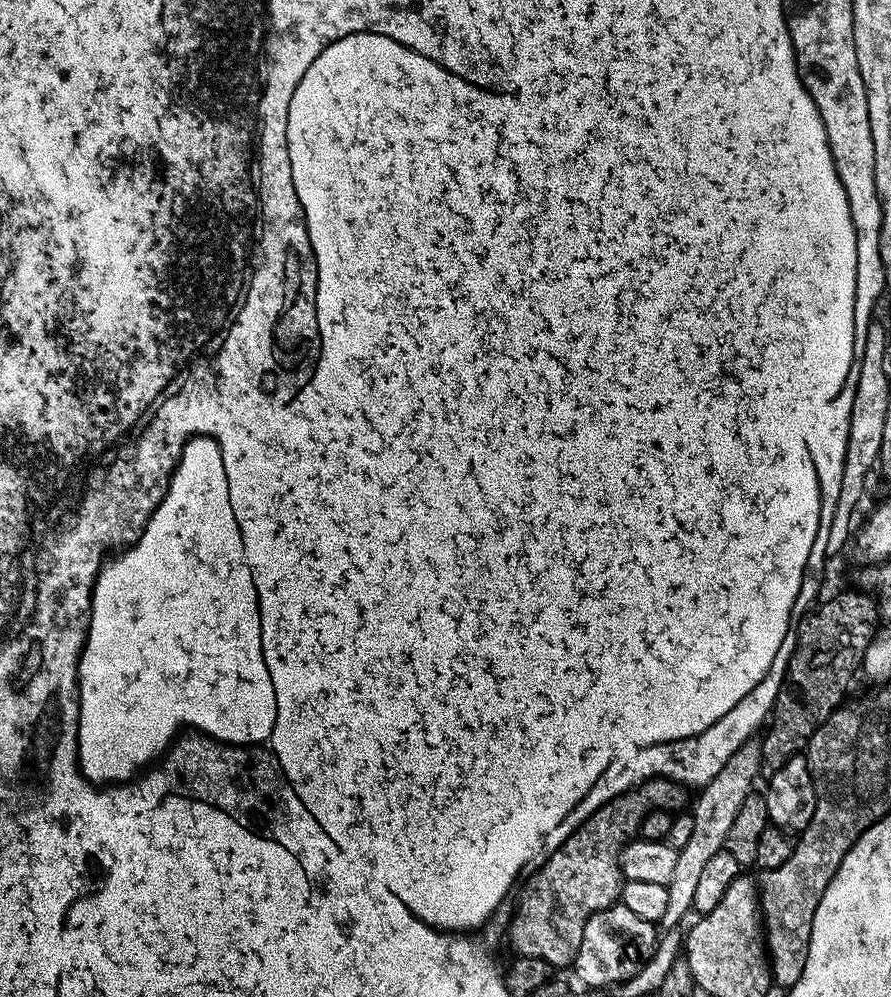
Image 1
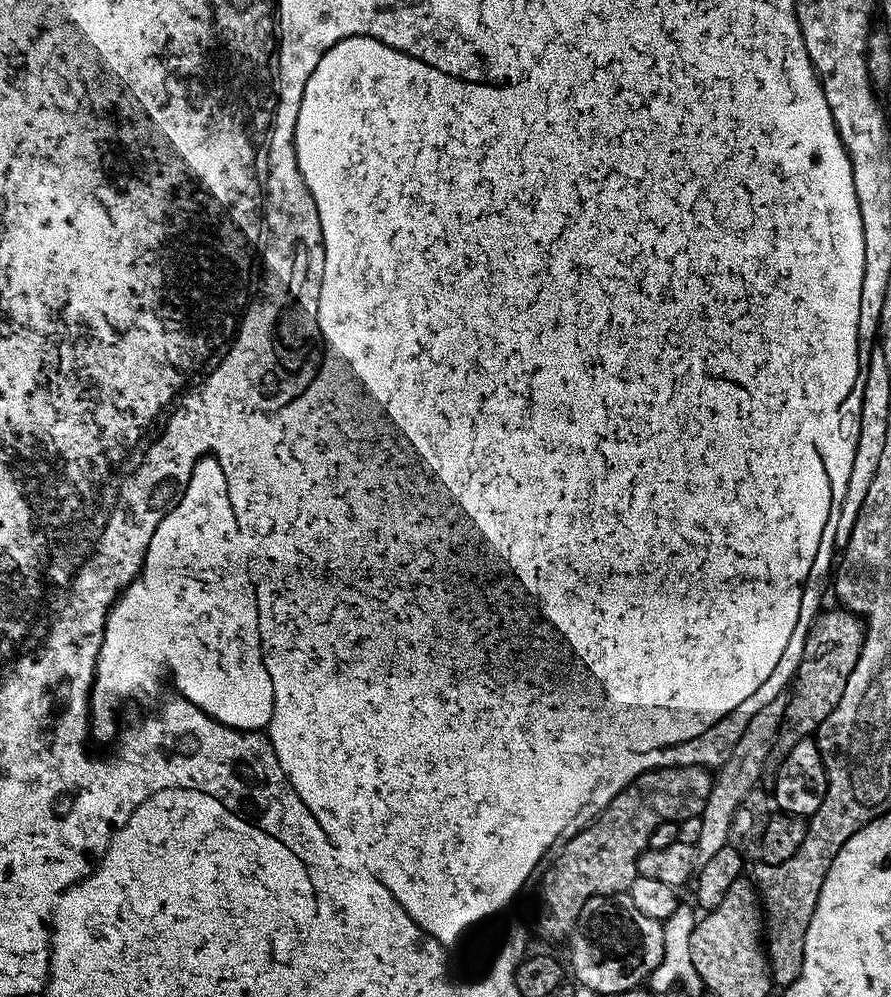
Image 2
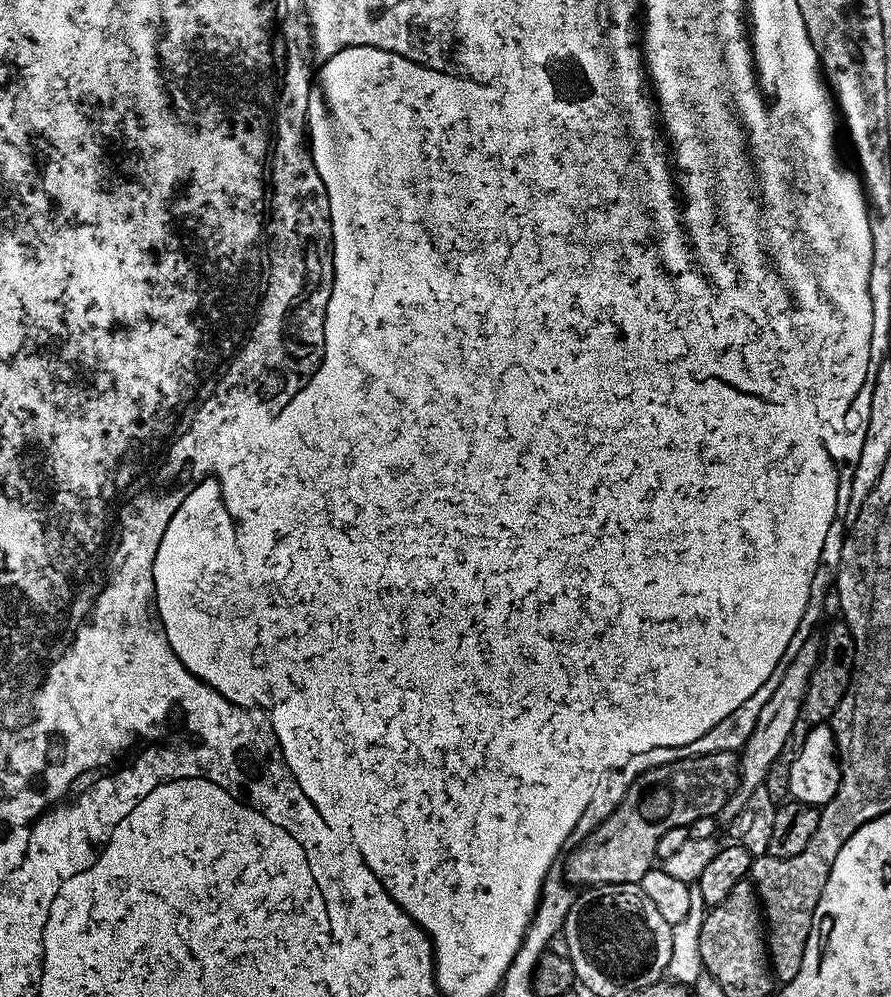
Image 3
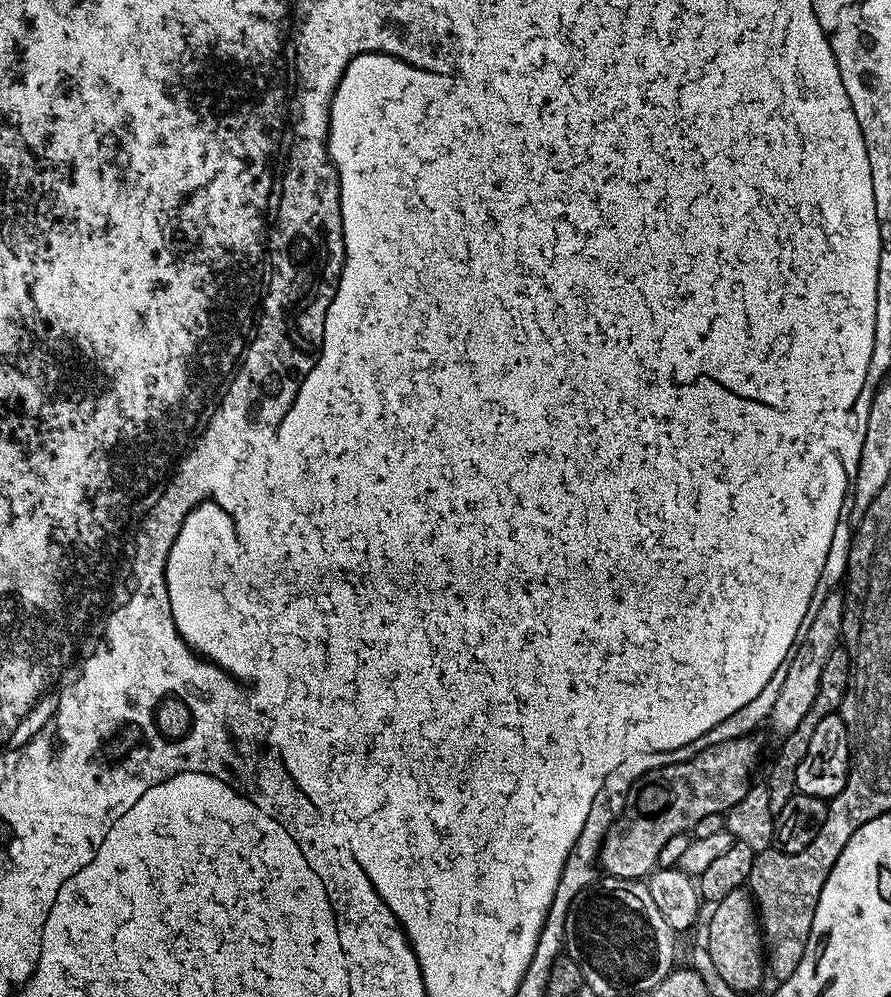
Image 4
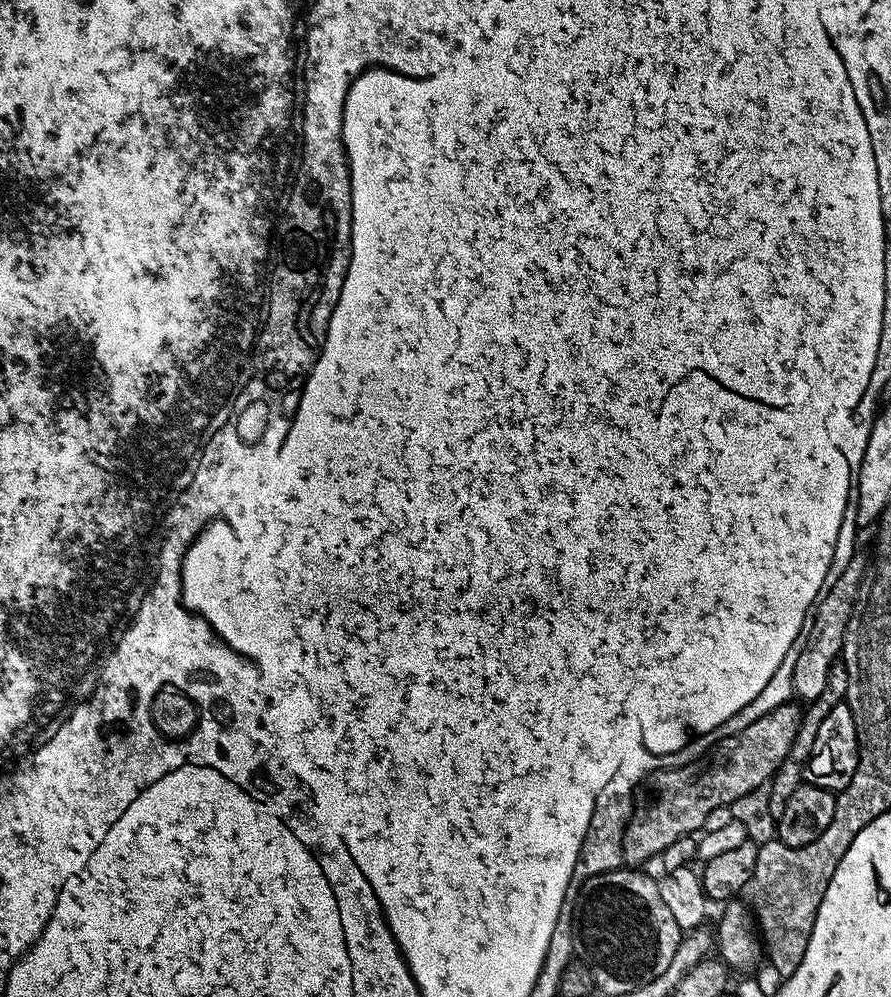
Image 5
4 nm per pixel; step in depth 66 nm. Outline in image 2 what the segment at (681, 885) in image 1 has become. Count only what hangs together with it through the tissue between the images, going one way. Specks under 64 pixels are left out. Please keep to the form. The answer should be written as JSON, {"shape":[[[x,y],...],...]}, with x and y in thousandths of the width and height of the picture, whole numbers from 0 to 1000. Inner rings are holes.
{"shape":[[[880,700],[865,702],[860,708],[855,708],[855,712],[851,712],[846,720],[842,720],[842,728],[837,728],[833,740],[828,740],[824,752],[819,752],[819,756],[802,775],[797,800],[792,804],[790,813],[785,817],[788,837],[783,837],[783,845],[779,848],[787,864],[801,861],[806,853],[818,850],[819,824],[824,824],[824,816],[833,800],[837,800],[837,796],[842,796],[842,792],[846,792],[854,785],[853,777],[866,762],[866,752],[872,749],[874,743],[871,741],[878,738],[880,715],[883,712],[884,703]]]}

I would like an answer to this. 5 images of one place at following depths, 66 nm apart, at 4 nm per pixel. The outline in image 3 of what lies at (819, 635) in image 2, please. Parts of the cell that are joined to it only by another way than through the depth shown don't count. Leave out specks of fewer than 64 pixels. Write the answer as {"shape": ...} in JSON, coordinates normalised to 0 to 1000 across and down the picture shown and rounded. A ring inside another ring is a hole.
{"shape":[[[938,624],[938,627],[926,638],[923,638],[920,663],[916,665],[907,681],[907,691],[898,709],[898,722],[891,728],[888,738],[884,739],[878,756],[873,756],[869,768],[864,768],[855,787],[860,792],[864,792],[866,802],[875,804],[884,798],[887,768],[893,762],[893,756],[898,752],[898,746],[902,742],[902,737],[907,735],[907,731],[926,725],[938,715],[941,704],[945,704],[956,680],[956,661],[960,655],[958,640],[946,624]]]}

